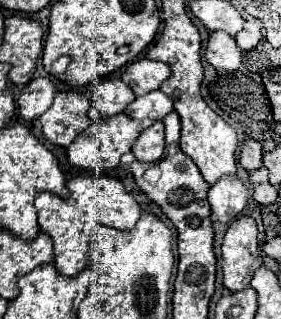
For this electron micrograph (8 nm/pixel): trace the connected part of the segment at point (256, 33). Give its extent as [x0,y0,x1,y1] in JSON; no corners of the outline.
[235,19,263,51]

